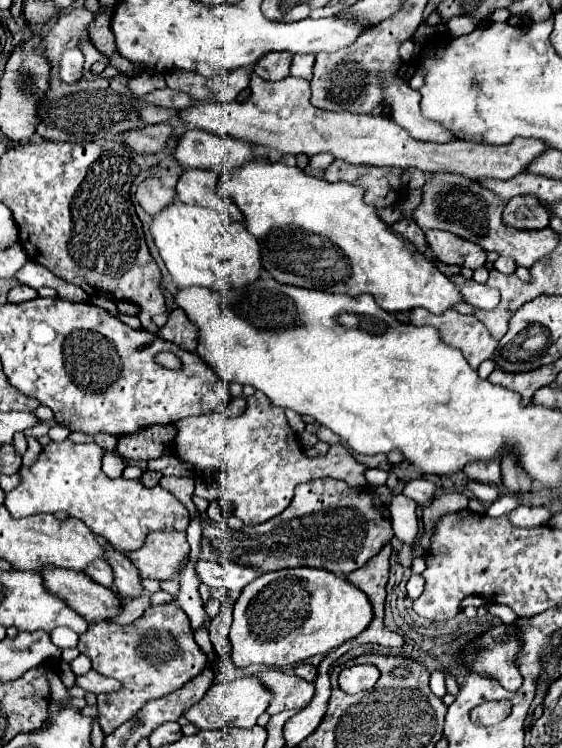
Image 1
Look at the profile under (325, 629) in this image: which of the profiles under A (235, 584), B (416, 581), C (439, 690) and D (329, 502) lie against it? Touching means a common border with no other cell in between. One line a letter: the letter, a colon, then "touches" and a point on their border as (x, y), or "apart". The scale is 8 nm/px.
A: touches (252, 580)
B: apart
C: apart
D: touches (307, 566)

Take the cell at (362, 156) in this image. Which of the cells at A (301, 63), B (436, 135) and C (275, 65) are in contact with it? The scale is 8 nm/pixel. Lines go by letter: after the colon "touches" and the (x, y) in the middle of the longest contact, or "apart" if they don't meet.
A: touches (299, 78)
B: touches (418, 138)
C: touches (269, 80)

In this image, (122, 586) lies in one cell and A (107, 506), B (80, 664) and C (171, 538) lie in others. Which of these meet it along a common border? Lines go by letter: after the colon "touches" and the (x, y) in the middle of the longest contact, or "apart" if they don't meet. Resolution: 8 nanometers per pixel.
A: touches (111, 545)
B: apart
C: touches (135, 565)

